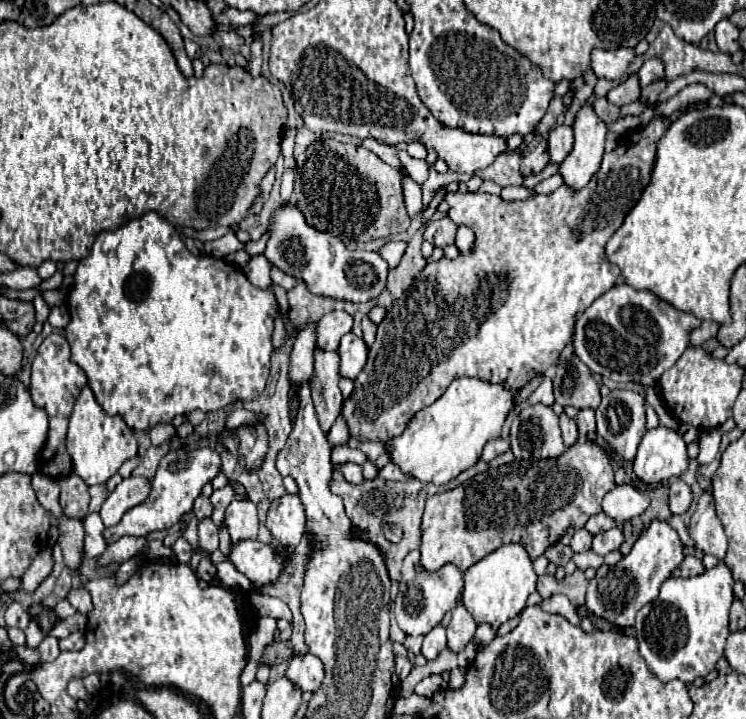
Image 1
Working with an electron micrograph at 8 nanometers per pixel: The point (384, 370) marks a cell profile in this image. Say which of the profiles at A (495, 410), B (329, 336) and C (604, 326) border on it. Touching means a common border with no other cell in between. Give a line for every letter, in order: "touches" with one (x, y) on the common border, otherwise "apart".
A: touches (445, 391)
B: apart
C: touches (590, 305)

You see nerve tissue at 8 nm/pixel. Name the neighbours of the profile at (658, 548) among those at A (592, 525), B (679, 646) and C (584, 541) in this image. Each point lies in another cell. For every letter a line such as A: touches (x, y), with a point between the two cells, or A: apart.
A: apart
B: touches (650, 601)
C: apart

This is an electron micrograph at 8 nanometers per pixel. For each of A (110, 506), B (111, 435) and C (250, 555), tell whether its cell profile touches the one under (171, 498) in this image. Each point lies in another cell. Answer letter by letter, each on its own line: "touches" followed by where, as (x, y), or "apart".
A: touches (133, 506)
B: apart
C: apart

